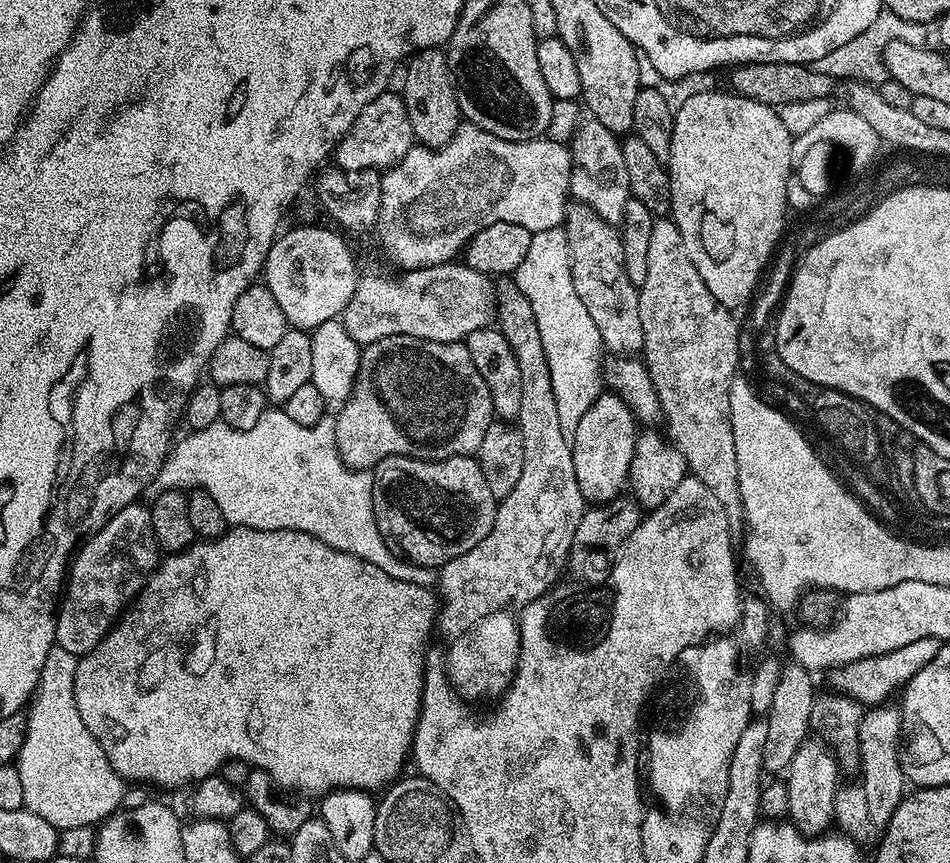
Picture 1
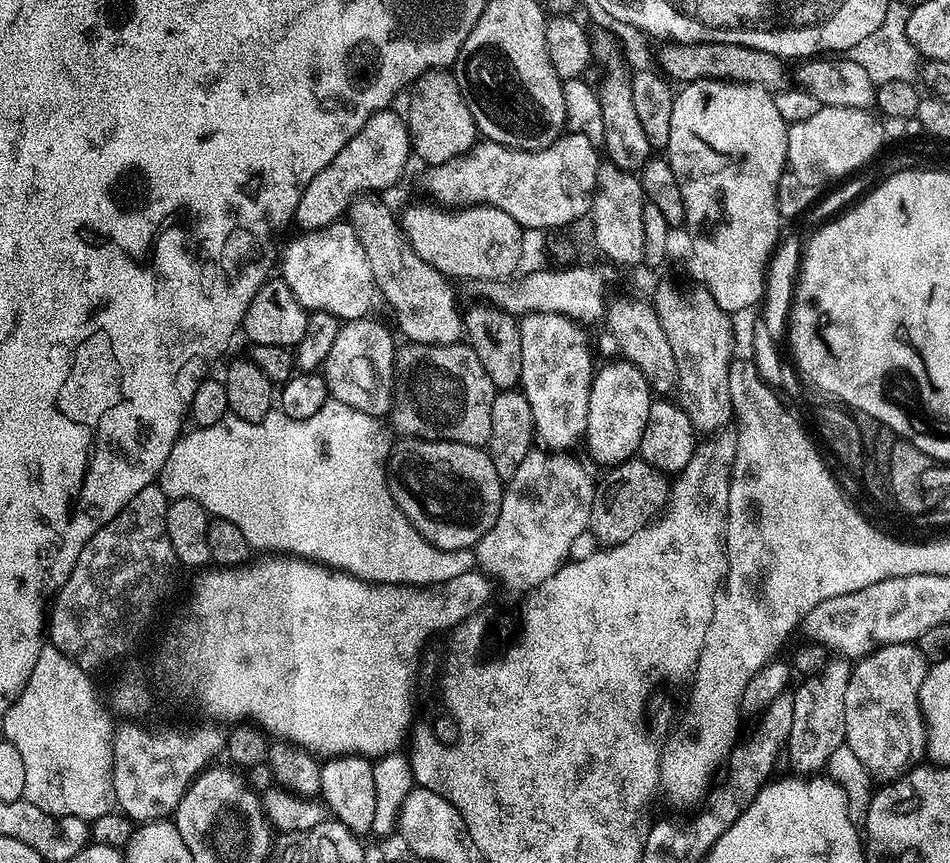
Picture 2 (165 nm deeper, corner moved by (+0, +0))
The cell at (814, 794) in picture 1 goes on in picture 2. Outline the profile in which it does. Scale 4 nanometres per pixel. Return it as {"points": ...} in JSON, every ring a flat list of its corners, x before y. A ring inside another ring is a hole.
{"points":[[829,658,819,672,805,675,791,693,794,704,794,724,790,729,786,749,791,771,796,774,816,774,827,769,830,754,845,747,845,693,853,668,848,658]]}

